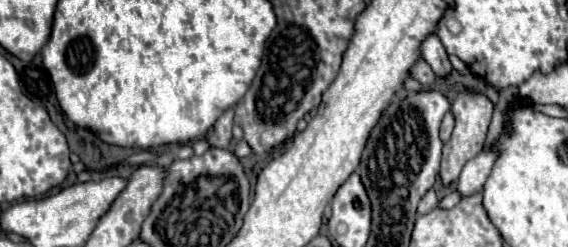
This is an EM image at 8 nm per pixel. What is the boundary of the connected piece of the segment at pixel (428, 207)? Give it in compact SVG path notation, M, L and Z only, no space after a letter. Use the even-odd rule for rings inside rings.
M429 190L429 192L421 198L417 212L419 212L419 214L427 214L427 212L431 212L433 208L437 208L437 194L435 194L435 190Z

